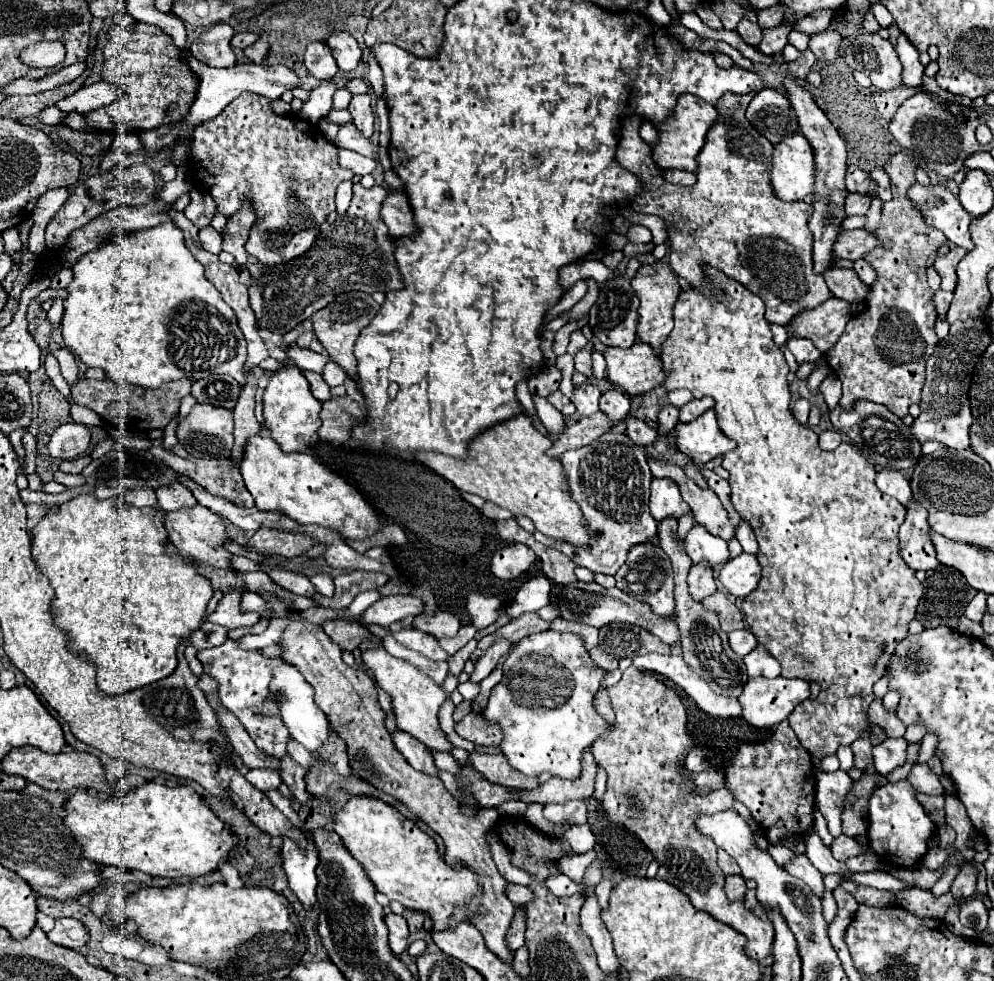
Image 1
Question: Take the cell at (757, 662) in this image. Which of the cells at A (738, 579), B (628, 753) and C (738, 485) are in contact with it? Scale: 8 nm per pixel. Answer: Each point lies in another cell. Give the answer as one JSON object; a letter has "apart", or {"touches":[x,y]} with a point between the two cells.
{"A":"apart","B":"apart","C":{"touches":[773,655]}}

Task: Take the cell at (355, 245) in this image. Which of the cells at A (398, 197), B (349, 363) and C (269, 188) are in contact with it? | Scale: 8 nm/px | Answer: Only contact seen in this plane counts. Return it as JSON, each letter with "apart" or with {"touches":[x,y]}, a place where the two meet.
{"A":{"touches":[381,216]},"B":{"touches":[340,295]},"C":{"touches":[292,259]}}

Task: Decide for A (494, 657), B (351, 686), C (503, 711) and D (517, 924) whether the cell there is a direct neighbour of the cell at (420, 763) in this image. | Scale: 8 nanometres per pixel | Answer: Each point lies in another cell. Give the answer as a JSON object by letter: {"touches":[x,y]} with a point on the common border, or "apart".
{"A":"apart","B":{"touches":[408,761]},"C":"apart","D":"apart"}

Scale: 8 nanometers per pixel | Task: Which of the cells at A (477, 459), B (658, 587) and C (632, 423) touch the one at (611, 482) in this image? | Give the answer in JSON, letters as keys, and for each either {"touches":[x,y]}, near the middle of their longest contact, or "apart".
{"A":{"touches":[581,511]},"B":{"touches":[644,541]},"C":{"touches":[630,439]}}

